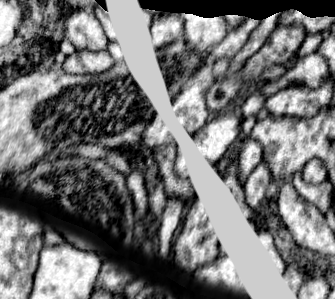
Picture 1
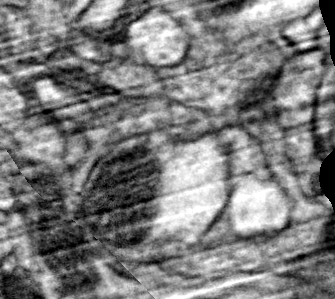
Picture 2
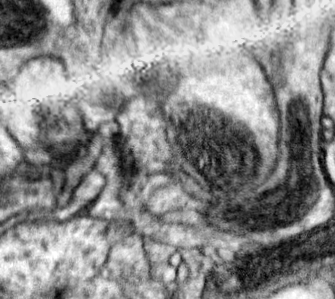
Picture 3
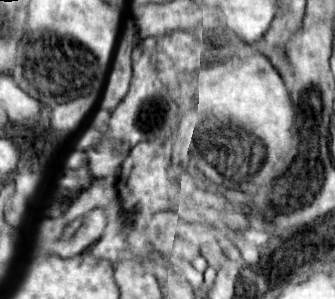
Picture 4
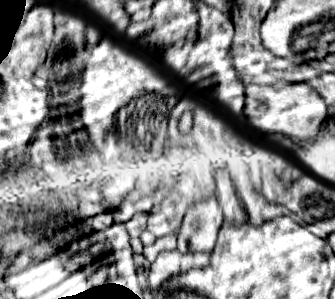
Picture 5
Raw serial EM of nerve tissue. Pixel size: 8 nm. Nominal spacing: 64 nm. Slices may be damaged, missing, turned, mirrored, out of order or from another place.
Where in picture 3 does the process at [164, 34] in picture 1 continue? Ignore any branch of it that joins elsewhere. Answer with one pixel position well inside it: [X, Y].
[158, 253]

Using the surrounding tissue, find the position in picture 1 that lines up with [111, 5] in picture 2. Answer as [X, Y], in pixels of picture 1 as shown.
[292, 218]

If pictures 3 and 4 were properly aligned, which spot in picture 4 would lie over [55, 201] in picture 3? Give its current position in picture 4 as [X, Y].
[56, 240]

